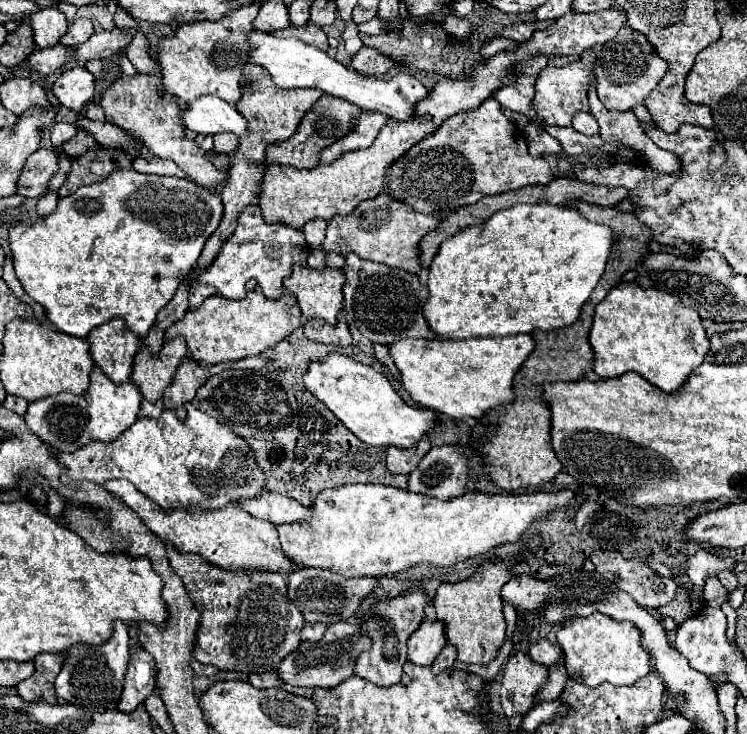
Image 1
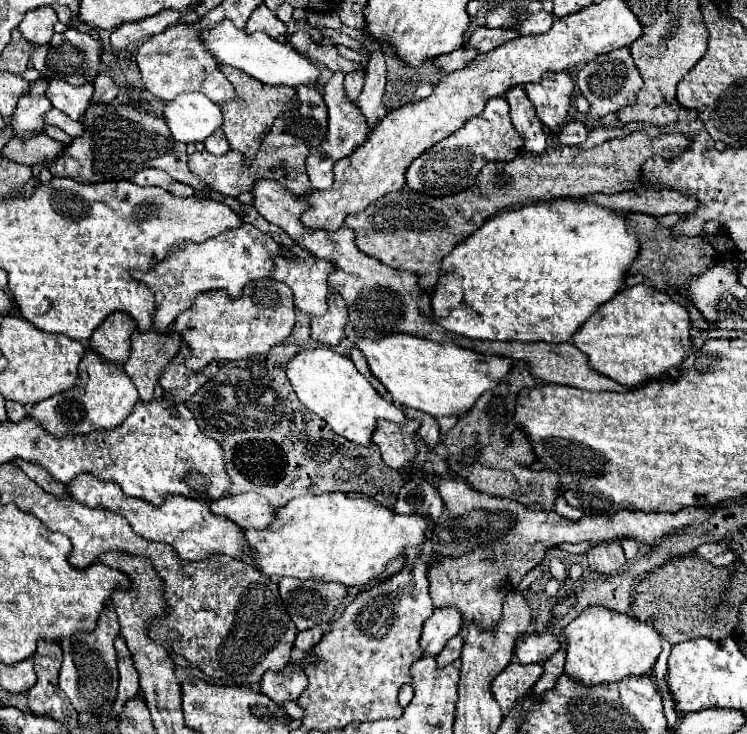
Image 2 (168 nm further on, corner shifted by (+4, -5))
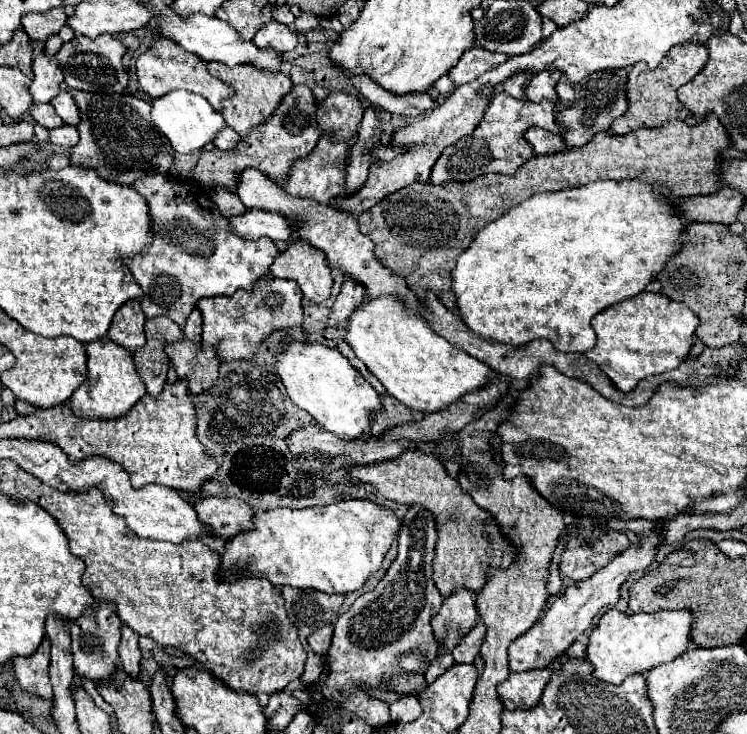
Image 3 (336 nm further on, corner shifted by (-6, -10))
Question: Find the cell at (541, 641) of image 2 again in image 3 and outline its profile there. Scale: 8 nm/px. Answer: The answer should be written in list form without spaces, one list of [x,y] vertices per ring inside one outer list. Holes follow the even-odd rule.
[[[651,534],[649,538],[641,538],[639,548],[631,544],[631,550],[627,550],[627,554],[619,554],[619,558],[611,560],[605,568],[597,570],[591,578],[565,588],[551,604],[551,608],[545,612],[545,616],[529,632],[519,636],[509,646],[509,668],[513,672],[547,668],[555,658],[565,654],[567,648],[591,626],[593,616],[601,608],[613,606],[619,600],[619,586],[627,580],[627,576],[637,570],[645,570],[651,564],[657,548],[659,548],[659,538],[655,534]]]

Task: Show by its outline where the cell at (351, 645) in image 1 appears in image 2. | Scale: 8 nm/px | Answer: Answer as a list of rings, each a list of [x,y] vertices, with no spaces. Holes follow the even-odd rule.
[[[307,657],[299,659],[295,663],[289,663],[279,673],[275,673],[275,671],[265,673],[265,677],[261,681],[261,693],[267,695],[277,705],[283,705],[285,701],[295,701],[307,687],[307,677],[303,671],[305,661],[307,661]]]

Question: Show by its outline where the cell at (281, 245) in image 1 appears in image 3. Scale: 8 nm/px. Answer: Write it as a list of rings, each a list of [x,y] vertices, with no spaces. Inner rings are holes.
[[[147,174],[133,186],[151,204],[151,228],[155,242],[127,262],[145,296],[141,308],[147,318],[167,316],[185,326],[195,304],[203,296],[233,296],[235,290],[253,290],[253,284],[269,272],[279,250],[271,238],[243,240],[219,218],[217,206],[205,190],[191,180],[177,180],[167,174]]]

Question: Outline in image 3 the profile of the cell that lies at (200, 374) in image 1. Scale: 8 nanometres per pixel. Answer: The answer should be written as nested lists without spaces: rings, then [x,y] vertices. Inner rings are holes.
[[[195,308],[187,318],[185,340],[167,346],[167,356],[179,380],[183,380],[193,396],[207,392],[217,382],[219,358],[213,348],[201,348],[201,312]]]

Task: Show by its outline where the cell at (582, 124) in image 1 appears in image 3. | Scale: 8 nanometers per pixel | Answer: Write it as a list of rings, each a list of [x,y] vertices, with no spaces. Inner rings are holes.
[[[529,128],[527,130],[527,140],[529,140],[529,144],[533,144],[537,154],[561,152],[561,150],[567,148],[567,142],[561,136],[553,134],[553,132],[547,132],[543,128]]]

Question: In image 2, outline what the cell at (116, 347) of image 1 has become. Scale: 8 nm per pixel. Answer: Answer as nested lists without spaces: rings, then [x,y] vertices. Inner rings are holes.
[[[125,311],[111,313],[99,329],[93,331],[89,343],[91,349],[101,353],[101,357],[109,363],[123,365],[129,357],[131,349],[131,333],[137,329],[133,317]]]

